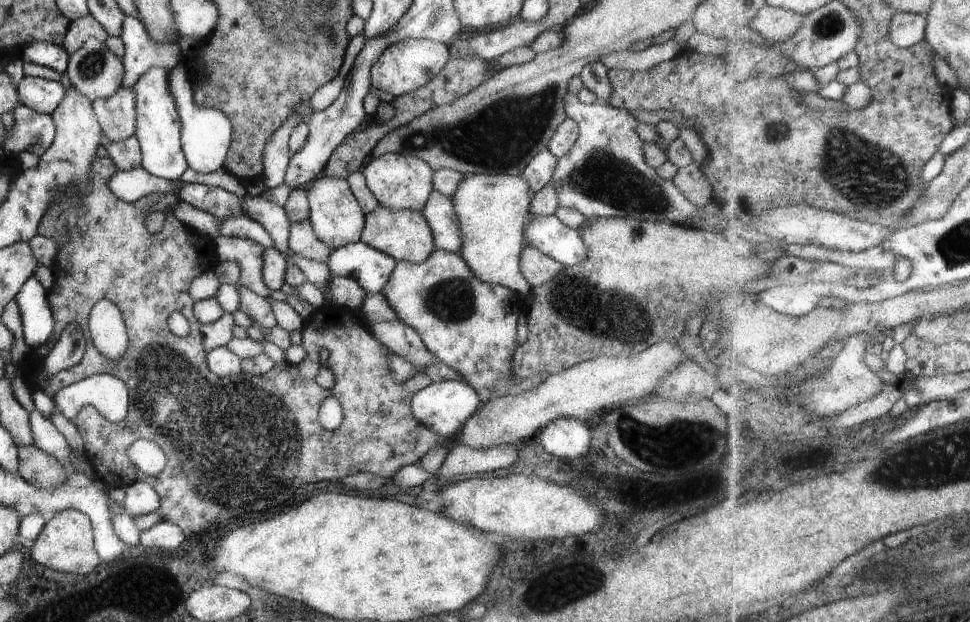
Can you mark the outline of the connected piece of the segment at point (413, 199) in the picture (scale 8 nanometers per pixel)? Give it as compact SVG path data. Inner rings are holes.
M385 153L378 157L370 156L361 166L367 188L379 205L391 210L409 209L419 211L427 202L432 191L432 168L415 157Z

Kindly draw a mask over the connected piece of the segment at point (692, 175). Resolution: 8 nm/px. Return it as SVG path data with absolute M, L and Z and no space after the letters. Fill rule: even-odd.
M695 162L677 170L672 182L681 191L683 197L698 207L704 207L713 200L710 184Z

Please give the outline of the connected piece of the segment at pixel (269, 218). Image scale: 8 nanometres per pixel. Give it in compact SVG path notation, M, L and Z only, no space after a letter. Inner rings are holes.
M239 194L245 202L247 217L257 221L267 231L268 242L277 249L284 258L288 250L287 237L290 222L288 221L284 208L277 203L269 202L267 199L256 195Z

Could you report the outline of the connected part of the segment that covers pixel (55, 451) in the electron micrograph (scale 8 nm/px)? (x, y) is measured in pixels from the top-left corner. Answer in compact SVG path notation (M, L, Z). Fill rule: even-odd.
M33 409L29 414L29 424L33 435L32 444L39 450L49 453L55 457L61 466L64 466L64 471L69 476L76 468L70 461L70 450L67 441L59 431L51 424L50 420L41 416L36 409Z

